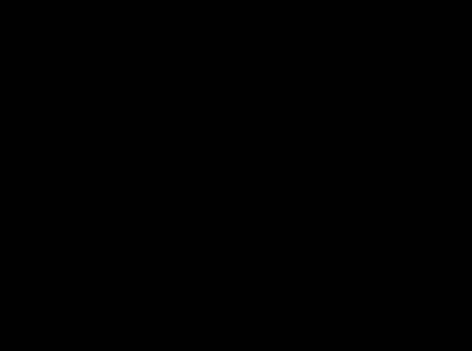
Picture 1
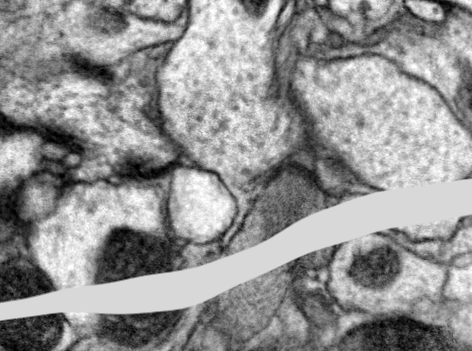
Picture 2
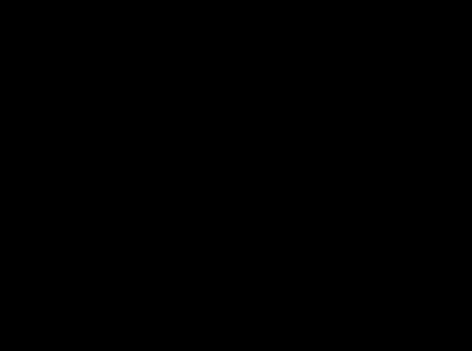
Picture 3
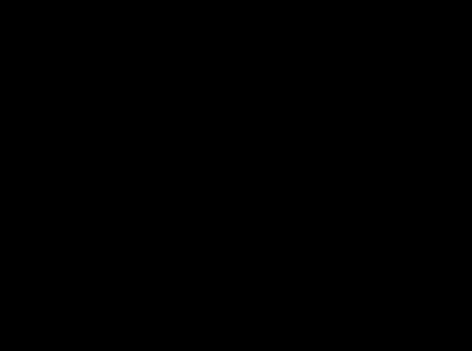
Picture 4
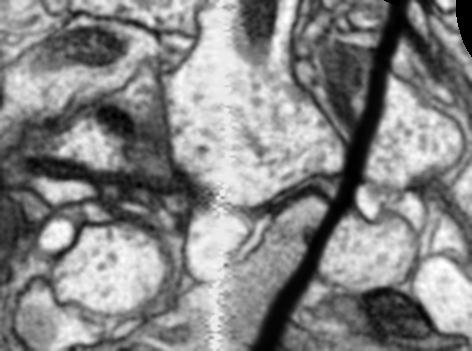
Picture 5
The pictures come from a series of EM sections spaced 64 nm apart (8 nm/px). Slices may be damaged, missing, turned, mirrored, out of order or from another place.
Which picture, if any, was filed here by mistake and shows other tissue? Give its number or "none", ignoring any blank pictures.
none

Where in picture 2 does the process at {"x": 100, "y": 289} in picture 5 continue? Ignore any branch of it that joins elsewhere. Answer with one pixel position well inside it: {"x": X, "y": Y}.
{"x": 108, "y": 245}

